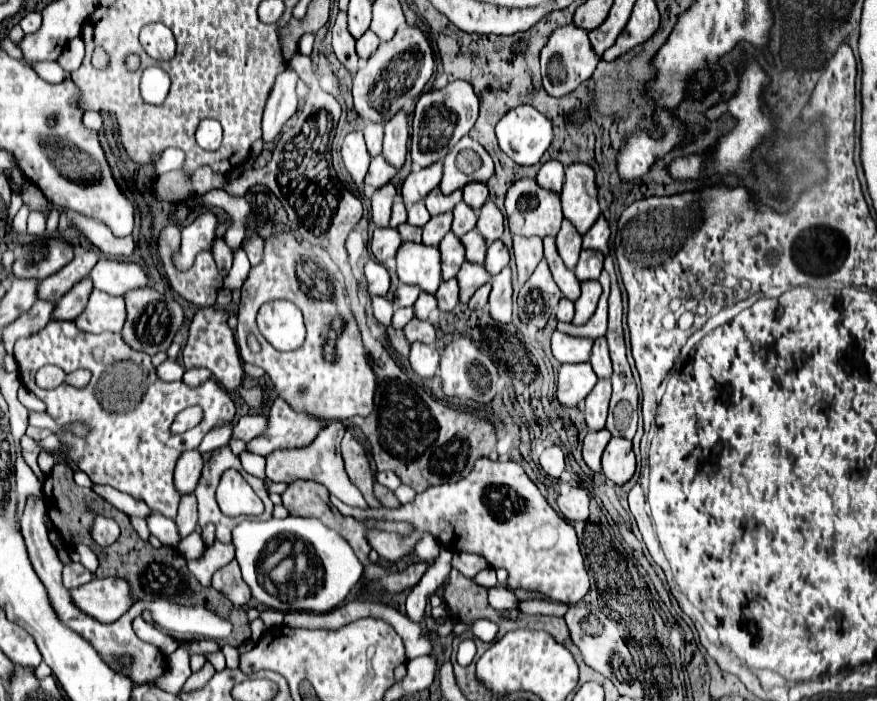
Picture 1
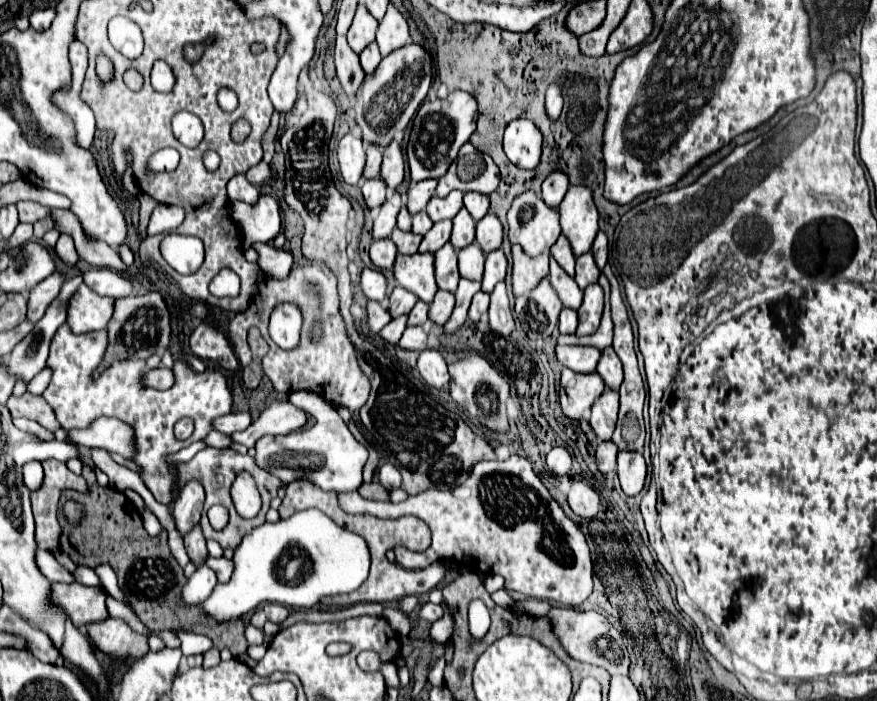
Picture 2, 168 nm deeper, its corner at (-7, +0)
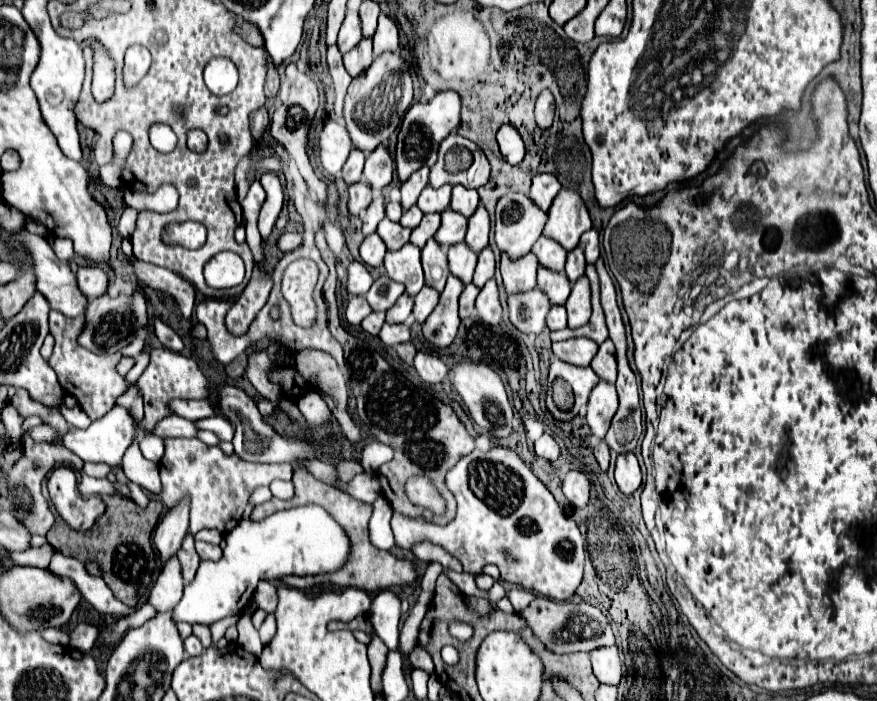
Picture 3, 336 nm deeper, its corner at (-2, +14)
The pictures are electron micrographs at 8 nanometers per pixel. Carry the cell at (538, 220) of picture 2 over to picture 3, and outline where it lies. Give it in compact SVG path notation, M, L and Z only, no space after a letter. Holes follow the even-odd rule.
M510 192L498 200L494 240L510 258L528 254L544 230L548 214L528 194Z

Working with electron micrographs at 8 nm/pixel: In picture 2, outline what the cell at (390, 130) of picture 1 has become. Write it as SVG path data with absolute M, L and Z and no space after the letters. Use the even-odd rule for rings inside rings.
M393 140L383 152L383 162L381 162L381 172L379 172L387 188L397 188L403 182L403 168L405 168L405 160L401 154L401 146L399 142Z

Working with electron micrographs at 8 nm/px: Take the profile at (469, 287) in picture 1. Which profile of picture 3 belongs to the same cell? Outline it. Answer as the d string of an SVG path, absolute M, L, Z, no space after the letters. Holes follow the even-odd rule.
M448 276L446 288L440 294L440 302L434 308L434 312L428 316L428 320L422 326L424 340L432 346L450 346L456 330L460 326L460 316L458 316L458 296L464 290L464 284L456 280L456 276Z

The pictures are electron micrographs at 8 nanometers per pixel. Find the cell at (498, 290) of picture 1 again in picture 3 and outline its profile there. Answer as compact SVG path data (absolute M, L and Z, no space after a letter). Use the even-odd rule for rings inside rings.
M488 280L476 298L476 310L480 318L488 324L498 324L502 320L502 306L498 300L498 284L496 280Z

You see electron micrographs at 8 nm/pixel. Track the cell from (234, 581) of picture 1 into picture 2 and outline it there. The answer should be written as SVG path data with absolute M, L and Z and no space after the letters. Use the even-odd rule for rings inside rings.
M209 556L205 560L205 564L217 574L219 582L227 582L231 578L231 574L233 574L233 562L227 560L227 558L213 558L213 556Z

